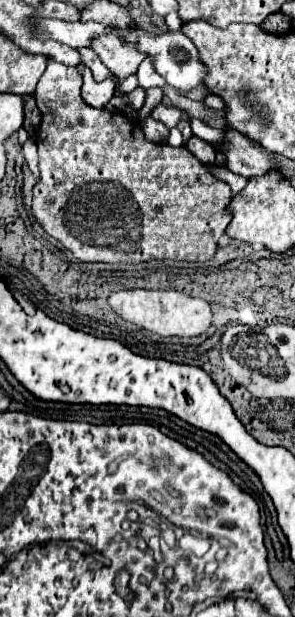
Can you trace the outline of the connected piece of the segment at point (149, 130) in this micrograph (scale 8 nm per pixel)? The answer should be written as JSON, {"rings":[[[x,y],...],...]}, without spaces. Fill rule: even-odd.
{"rings":[[[148,116],[144,120],[144,136],[150,138],[152,142],[166,142],[168,140],[168,128],[158,120],[150,120],[150,116]]]}

